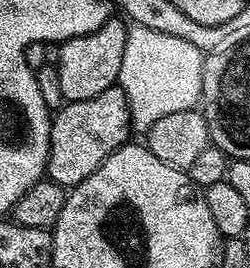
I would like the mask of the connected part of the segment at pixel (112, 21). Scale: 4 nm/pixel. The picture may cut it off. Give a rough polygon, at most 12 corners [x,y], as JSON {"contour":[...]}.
{"contour":[[112,16],[58,47],[64,103],[118,83],[129,29]]}

